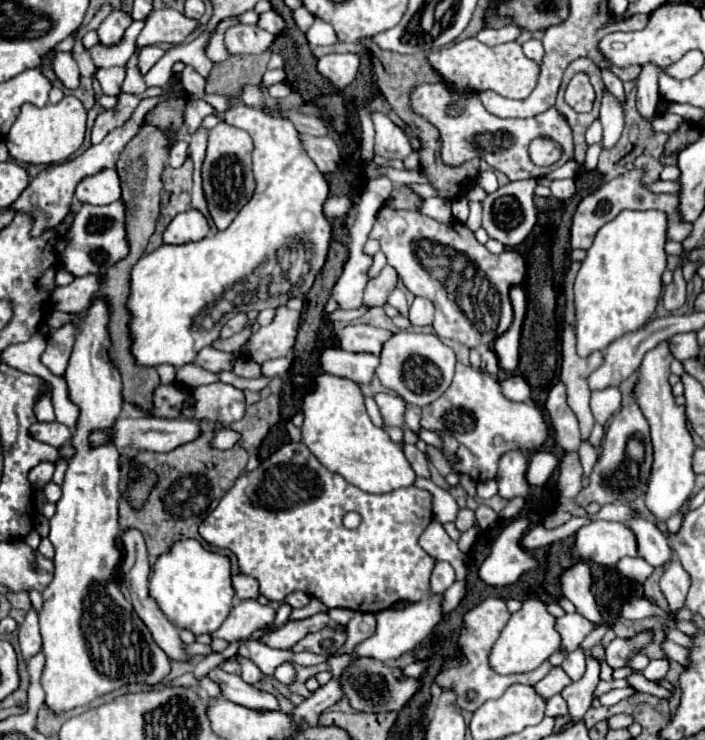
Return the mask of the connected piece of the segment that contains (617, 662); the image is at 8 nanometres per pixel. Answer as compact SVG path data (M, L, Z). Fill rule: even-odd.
M639 633L637 637L633 639L619 639L615 637L607 647L605 647L605 659L609 663L609 667L613 669L619 669L619 667L625 667L629 657L635 655L641 647L645 647L647 643L651 641L651 635L649 633Z

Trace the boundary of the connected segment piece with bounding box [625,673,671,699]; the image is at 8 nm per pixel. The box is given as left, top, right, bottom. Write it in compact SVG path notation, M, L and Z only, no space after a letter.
M631 673L625 679L637 691L645 691L645 693L651 693L651 695L657 695L657 697L663 697L663 699L671 697L671 693L665 687L659 687L657 683L651 683L651 681L645 681L645 677L641 673Z

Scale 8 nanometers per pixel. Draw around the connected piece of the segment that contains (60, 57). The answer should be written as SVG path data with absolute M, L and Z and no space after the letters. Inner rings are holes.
M57 51L51 59L51 69L55 73L55 77L67 87L67 89L75 89L79 87L79 67L77 61L73 57L71 51Z

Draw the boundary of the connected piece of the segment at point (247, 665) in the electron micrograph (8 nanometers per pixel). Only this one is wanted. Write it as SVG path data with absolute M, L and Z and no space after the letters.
M233 655L231 657L233 661L239 661L239 665L241 665L241 677L243 677L243 681L247 681L247 683L257 683L257 681L261 681L263 679L263 673L259 671L259 667L253 663L253 661L249 661L249 659L245 659L245 657L241 657L241 655Z

